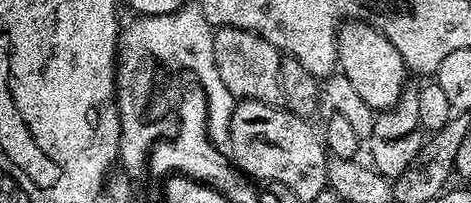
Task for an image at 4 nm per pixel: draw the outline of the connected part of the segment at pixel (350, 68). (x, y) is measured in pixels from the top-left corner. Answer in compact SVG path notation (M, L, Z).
M360 20L343 23L338 29L338 68L344 78L352 82L360 98L364 98L364 102L375 110L393 108L408 84L408 69L400 50L396 50L396 46L392 46L382 32L377 32L370 24Z

